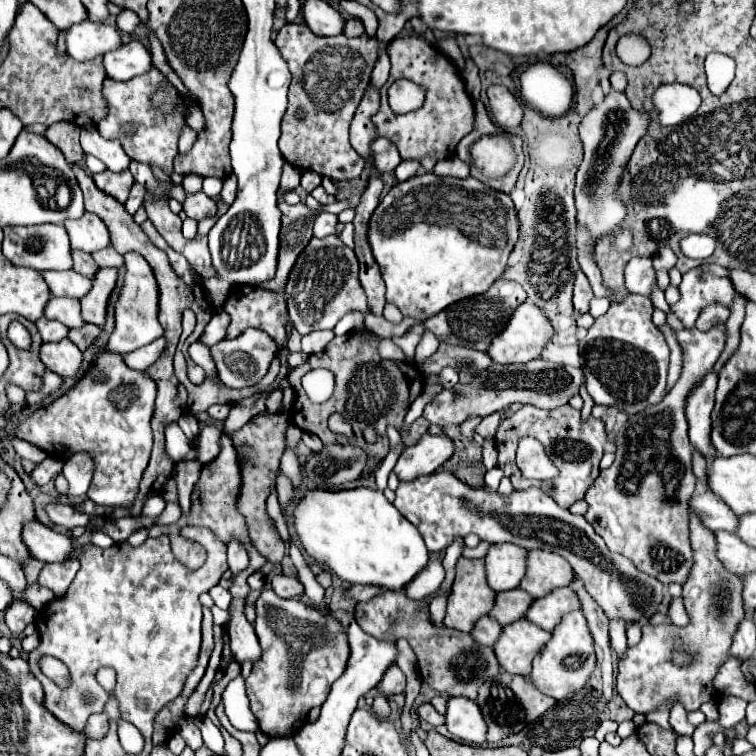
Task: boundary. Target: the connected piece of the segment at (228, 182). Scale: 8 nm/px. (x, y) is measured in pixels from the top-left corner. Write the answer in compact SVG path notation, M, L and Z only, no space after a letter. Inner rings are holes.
M229 175L225 179L225 185L223 185L223 191L221 191L219 199L229 207L235 201L235 195L237 195L237 179L235 179L235 175Z

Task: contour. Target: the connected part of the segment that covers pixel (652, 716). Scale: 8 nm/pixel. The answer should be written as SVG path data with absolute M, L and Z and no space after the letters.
M665 705L659 713L657 713L657 711L655 711L655 713L649 713L649 715L647 715L647 721L651 721L651 723L655 721L659 727L671 729L671 727L669 727L669 707L671 707L671 705Z

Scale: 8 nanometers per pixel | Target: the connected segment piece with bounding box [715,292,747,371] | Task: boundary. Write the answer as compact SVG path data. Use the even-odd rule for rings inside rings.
M735 292L735 298L730 311L730 316L726 321L727 329L727 345L725 345L725 351L721 353L719 361L715 363L715 371L721 369L721 365L725 363L727 357L731 357L731 353L735 351L737 343L740 341L740 329L745 317L745 304L747 299L737 292Z

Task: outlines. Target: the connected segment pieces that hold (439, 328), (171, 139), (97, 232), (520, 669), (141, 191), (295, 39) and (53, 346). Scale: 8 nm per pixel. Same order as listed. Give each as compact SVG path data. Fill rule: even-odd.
M499 279L487 293L471 297L471 299L463 299L459 303L453 303L451 307L443 309L441 313L429 317L425 323L419 323L419 325L411 327L405 335L393 337L393 341L405 353L407 363L413 363L415 347L421 341L425 331L435 333L437 339L441 343L445 343L445 345L461 345L461 347L471 347L471 349L477 349L477 351L485 351L489 347L491 339L505 327L505 323L507 323L509 315L515 311L515 307L525 301L525 297L527 295L525 295L525 291L523 291L523 287L519 283Z
M151 67L151 71L147 71L135 79L123 81L123 83L113 81L113 79L105 79L103 81L103 97L107 103L107 115L105 115L105 119L101 119L97 123L97 131L105 139L117 139L121 135L119 125L121 123L133 123L135 135L131 139L121 139L123 151L131 159L143 161L147 165L155 163L167 175L171 175L173 159L177 155L177 135L185 123L179 115L165 115L165 113L153 109L151 95L155 93L155 89L167 89L171 95L177 95L177 91L167 83L167 79L161 75L161 71L157 67Z
M83 213L83 217L67 219L63 225L69 233L73 249L93 253L109 245L109 231L95 213Z
M519 619L503 627L503 635L499 635L493 651L503 671L515 675L529 675L533 657L549 641L549 637L551 633L529 623L527 619Z
M135 183L135 185L131 187L129 199L127 199L127 203L125 203L125 209L127 209L129 215L135 215L135 211L137 211L137 209L141 207L141 203L143 203L143 197L145 197L145 187L139 185L139 183Z
M285 23L277 33L275 45L293 75L288 92L288 106L281 122L279 149L287 163L297 169L311 169L333 181L355 179L361 175L365 161L349 143L349 125L361 103L379 51L387 43L367 33L359 37L319 37L305 23ZM303 111L303 117L299 117Z
M61 339L59 343L43 343L39 357L43 359L43 365L49 371L61 377L77 375L81 363L81 351L69 339Z

